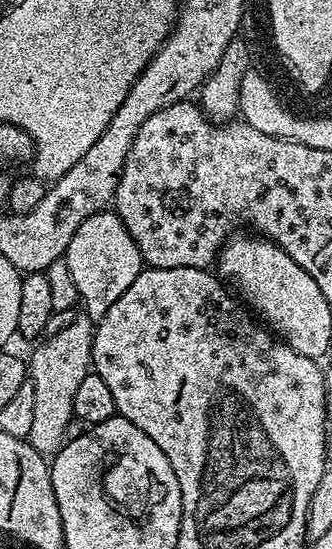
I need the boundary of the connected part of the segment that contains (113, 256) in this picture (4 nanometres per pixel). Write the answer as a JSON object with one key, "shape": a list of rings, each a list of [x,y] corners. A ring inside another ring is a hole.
{"shape":[[[102,211],[83,219],[83,223],[79,223],[79,231],[71,235],[71,243],[67,243],[63,259],[67,263],[67,271],[71,271],[80,304],[85,304],[84,316],[94,323],[107,315],[105,305],[111,307],[111,303],[115,303],[115,299],[135,283],[143,268],[135,239],[131,239],[127,227],[123,227],[113,211]]]}

